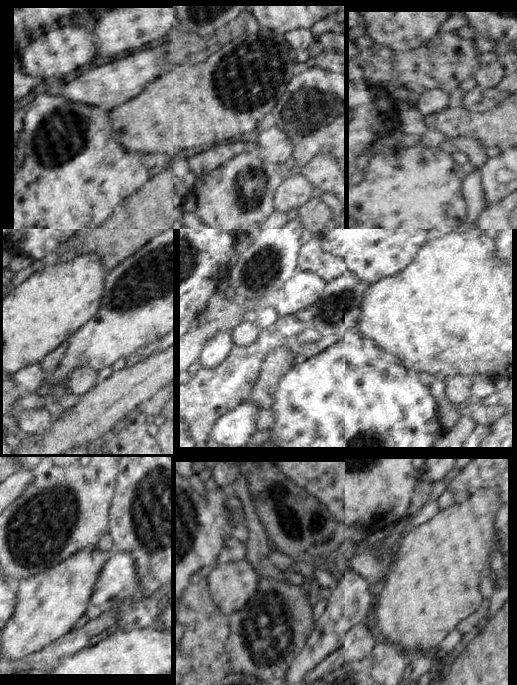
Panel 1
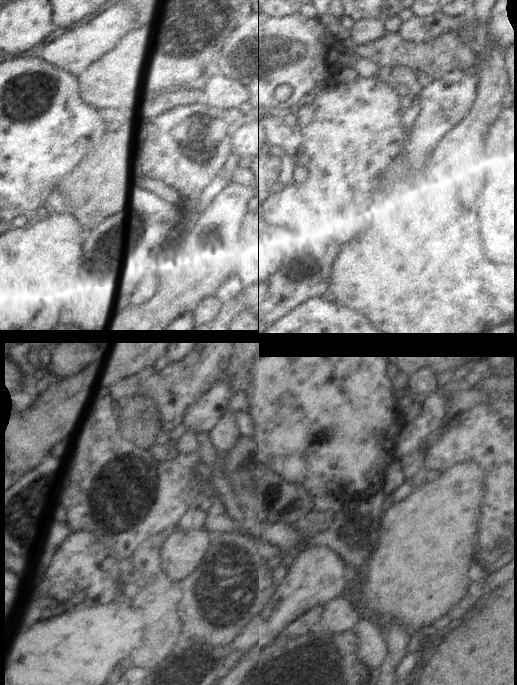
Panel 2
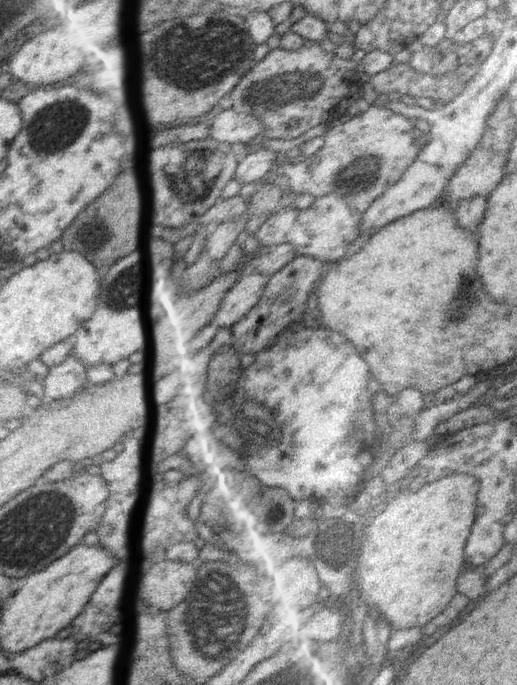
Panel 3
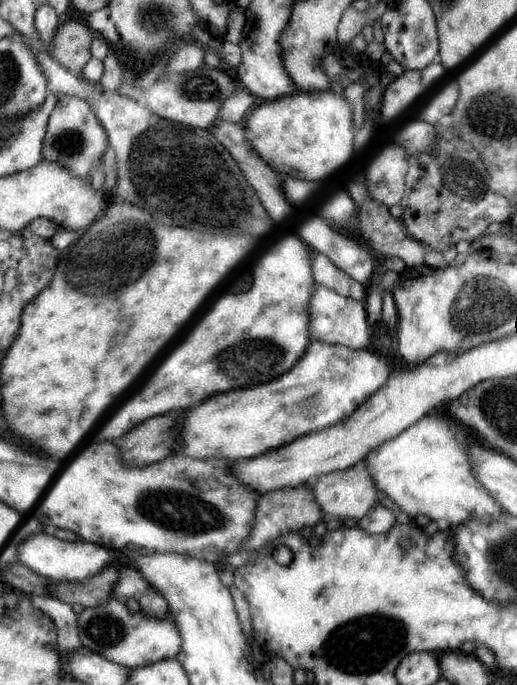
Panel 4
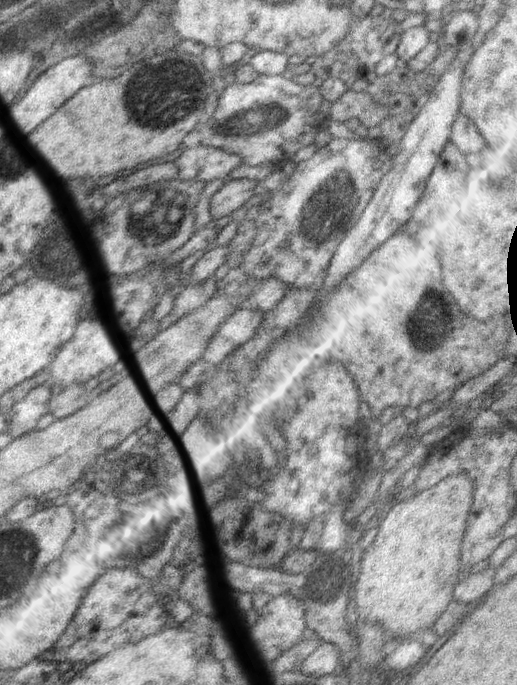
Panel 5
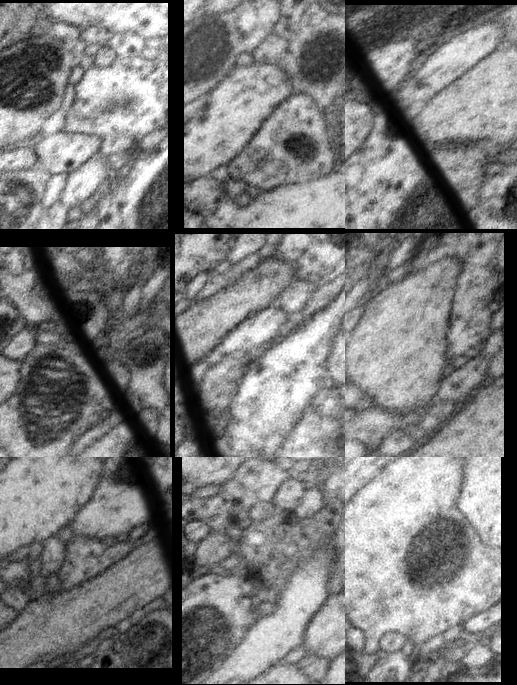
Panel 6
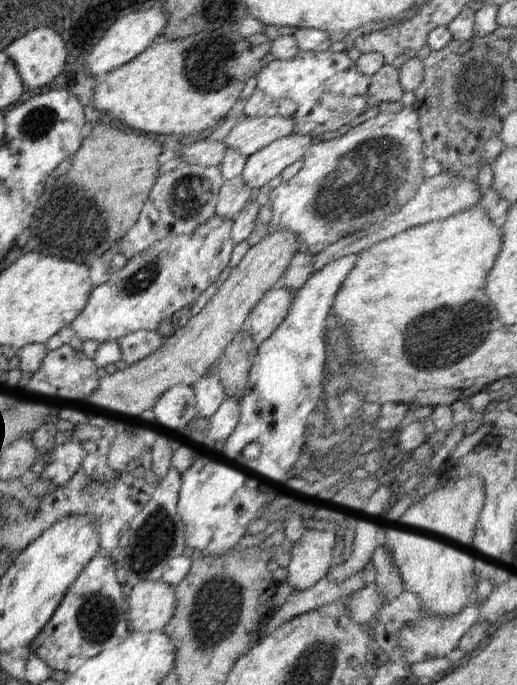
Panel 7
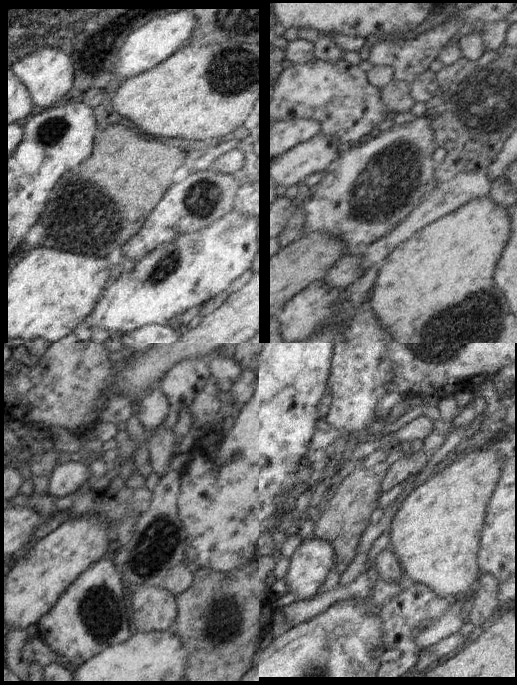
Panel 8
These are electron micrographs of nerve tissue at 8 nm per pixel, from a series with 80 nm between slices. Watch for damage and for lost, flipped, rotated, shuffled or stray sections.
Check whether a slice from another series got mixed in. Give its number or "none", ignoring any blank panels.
4

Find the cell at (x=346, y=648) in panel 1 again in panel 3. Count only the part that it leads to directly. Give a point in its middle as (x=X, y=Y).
(x=328, y=625)

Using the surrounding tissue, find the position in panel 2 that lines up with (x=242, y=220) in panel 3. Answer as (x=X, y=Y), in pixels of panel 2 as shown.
(x=250, y=188)

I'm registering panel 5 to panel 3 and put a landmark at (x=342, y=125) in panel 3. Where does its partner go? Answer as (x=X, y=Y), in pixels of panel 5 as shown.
(x=307, y=158)

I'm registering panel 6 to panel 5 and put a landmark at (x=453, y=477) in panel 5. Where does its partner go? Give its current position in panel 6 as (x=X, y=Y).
(x=435, y=265)

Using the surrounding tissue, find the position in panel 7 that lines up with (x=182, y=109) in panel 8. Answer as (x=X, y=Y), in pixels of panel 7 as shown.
(x=165, y=103)

